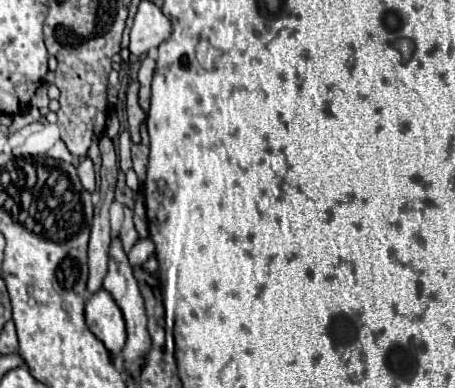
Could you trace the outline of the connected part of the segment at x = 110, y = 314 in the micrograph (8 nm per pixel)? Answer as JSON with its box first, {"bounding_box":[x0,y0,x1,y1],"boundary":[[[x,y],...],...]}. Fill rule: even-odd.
{"bounding_box":[85,289,125,359],"boundary":[[[105,289],[91,295],[85,305],[85,317],[91,333],[107,347],[111,359],[115,359],[125,345],[125,321],[113,297]]]}

